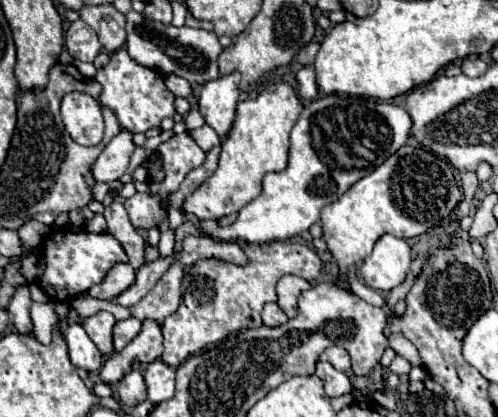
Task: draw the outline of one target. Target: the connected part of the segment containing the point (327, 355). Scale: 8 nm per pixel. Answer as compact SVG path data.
M329 347L319 355L319 361L329 361L335 369L339 371L349 371L351 369L351 361L349 361L349 353L343 347Z

